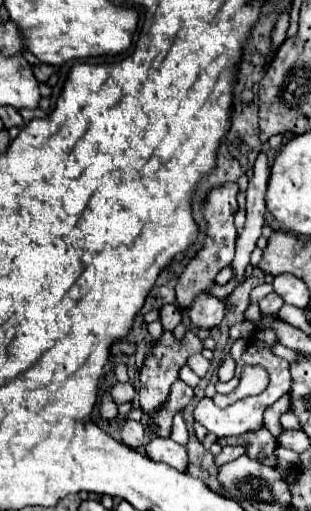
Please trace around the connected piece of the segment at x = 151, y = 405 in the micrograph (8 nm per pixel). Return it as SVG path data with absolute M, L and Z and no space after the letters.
M171 331L163 333L161 341L153 345L151 355L145 359L143 369L141 369L139 403L141 403L141 409L143 409L145 415L153 415L165 405L165 401L169 397L169 391L171 391L171 385L179 379L179 369L187 363L187 357L191 357L195 353L201 353L201 351L203 351L203 343L193 331L187 331L185 339L181 339L181 341L177 341Z

